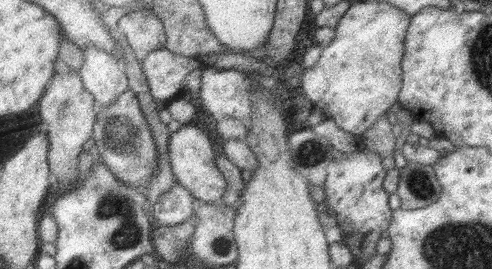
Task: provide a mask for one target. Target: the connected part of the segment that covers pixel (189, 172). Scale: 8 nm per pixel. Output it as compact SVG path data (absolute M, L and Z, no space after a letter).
M182 125L176 133L170 133L168 161L170 161L176 183L182 185L184 189L188 189L192 199L196 199L204 205L218 205L222 201L222 195L228 191L228 185L224 181L224 175L220 175L214 165L214 151L212 151L212 143L210 143L208 135L202 133L198 127Z

